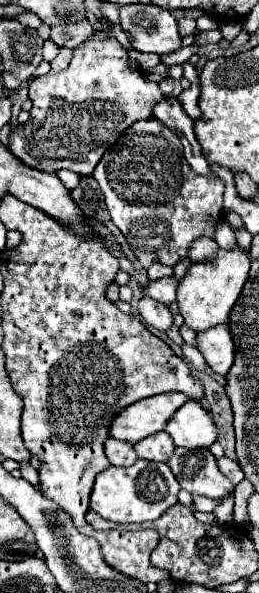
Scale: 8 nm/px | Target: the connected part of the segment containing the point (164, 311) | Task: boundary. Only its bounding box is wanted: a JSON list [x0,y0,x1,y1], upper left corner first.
[137,297,173,331]

